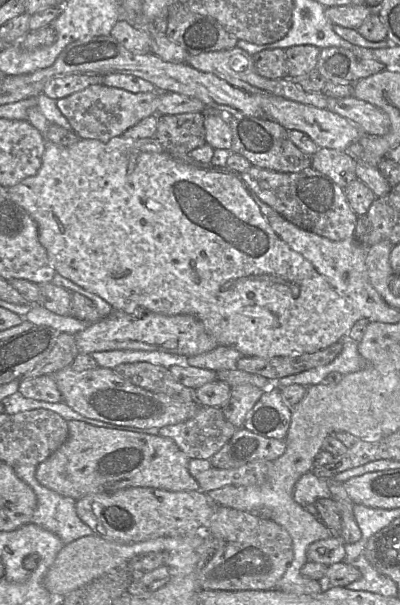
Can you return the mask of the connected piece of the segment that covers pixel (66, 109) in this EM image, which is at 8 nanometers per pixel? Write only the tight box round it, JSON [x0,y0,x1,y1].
[56,84,159,142]

